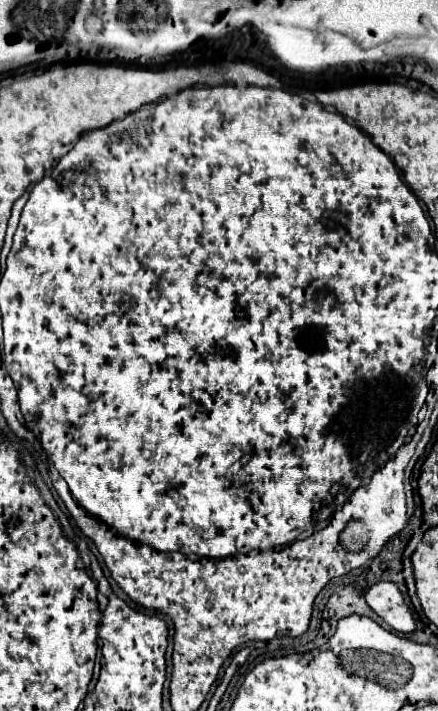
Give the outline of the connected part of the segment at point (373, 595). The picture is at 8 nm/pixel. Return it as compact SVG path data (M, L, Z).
M377 581L365 593L367 605L395 631L411 633L415 629L413 615L403 601L399 587L391 581Z

